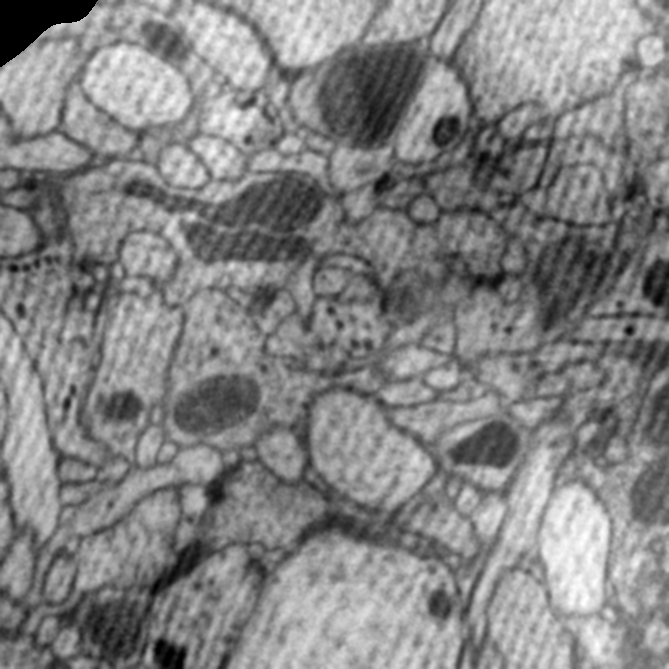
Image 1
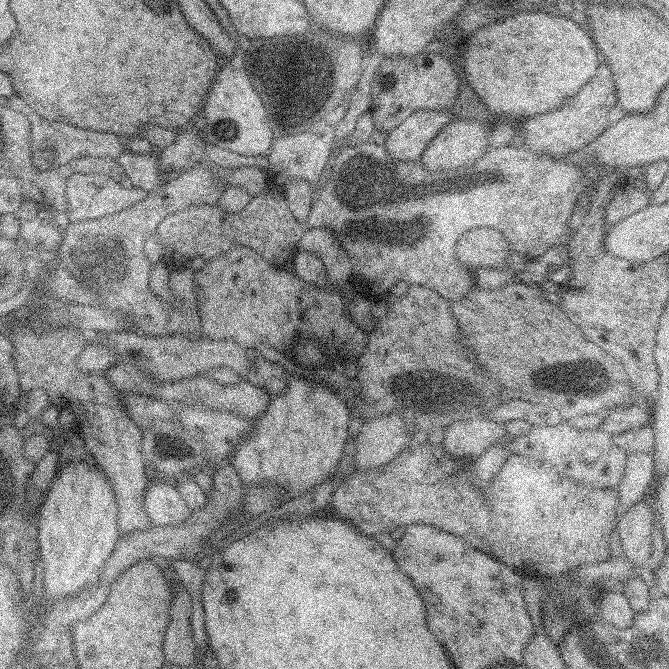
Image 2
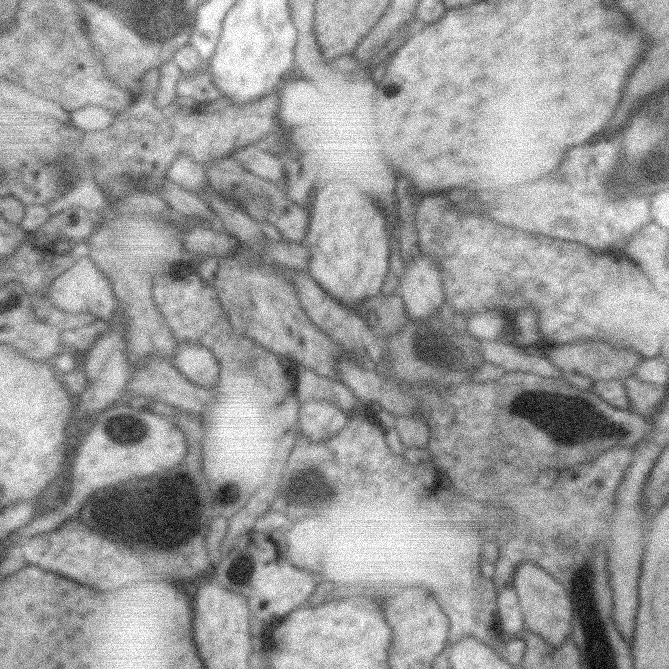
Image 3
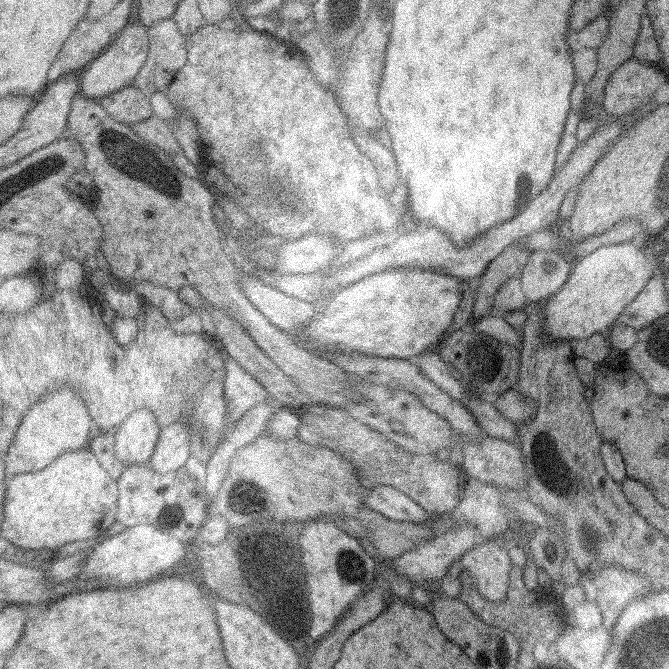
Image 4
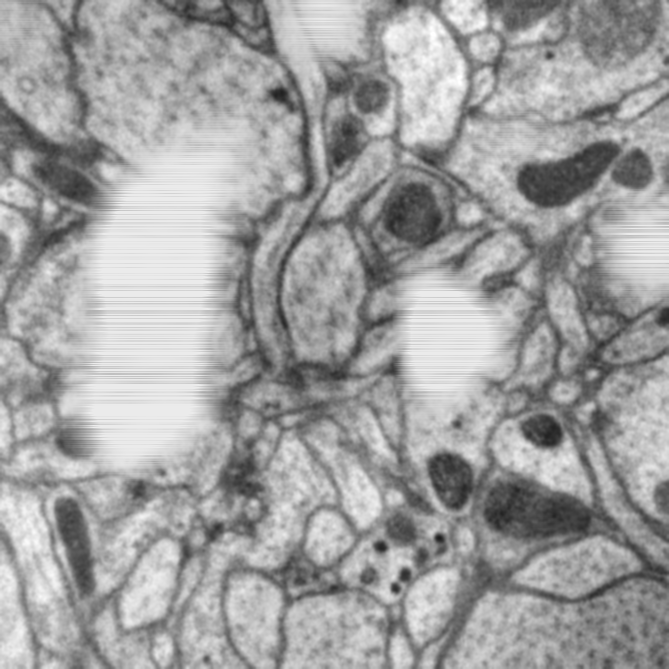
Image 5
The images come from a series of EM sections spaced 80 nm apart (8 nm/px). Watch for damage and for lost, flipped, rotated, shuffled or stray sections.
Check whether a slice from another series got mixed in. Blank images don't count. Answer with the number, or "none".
none

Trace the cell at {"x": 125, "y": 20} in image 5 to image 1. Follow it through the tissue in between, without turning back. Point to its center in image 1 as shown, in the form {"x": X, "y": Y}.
{"x": 391, "y": 615}

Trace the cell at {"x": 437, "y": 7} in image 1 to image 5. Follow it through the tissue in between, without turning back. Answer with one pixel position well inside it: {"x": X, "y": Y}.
{"x": 576, "y": 570}

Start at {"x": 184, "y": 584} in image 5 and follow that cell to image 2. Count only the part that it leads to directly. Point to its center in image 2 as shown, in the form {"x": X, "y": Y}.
{"x": 626, "y": 201}

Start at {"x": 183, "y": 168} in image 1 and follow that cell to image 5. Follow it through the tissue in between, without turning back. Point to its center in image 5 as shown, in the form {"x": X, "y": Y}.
{"x": 327, "y": 537}

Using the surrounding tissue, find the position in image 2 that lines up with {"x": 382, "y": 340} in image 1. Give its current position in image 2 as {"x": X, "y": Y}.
{"x": 270, "y": 337}

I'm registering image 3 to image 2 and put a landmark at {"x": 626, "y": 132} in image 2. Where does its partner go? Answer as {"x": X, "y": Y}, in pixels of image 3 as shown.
{"x": 460, "y": 657}

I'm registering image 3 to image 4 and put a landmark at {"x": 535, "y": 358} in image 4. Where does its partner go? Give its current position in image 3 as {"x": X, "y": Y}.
{"x": 221, "y": 146}

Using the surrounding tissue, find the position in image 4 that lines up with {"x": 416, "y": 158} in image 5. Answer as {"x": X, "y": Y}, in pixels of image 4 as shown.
{"x": 521, "y": 336}

